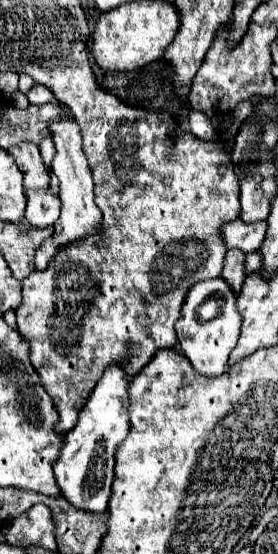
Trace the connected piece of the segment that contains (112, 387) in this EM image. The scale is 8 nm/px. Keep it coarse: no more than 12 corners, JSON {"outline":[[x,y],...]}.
{"outline":[[109,364],[53,470],[75,508],[109,504],[129,432],[125,364]]}

